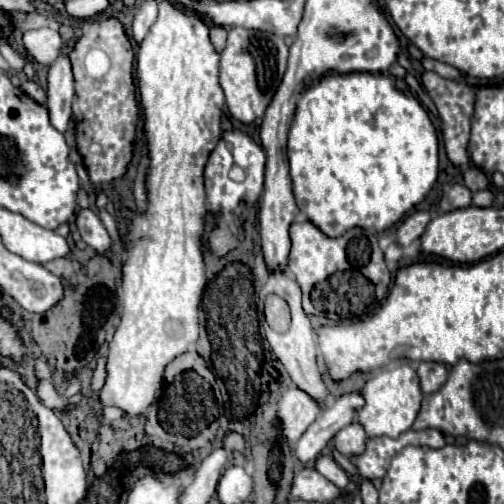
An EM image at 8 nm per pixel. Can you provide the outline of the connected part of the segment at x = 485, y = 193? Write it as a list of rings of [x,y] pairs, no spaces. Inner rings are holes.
[[[480,190],[472,196],[472,206],[478,208],[490,208],[492,206],[492,192],[490,190]]]

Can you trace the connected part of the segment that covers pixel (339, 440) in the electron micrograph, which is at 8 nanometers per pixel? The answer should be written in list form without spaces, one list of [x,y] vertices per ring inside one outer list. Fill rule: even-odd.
[[[358,422],[344,426],[334,436],[334,446],[346,456],[348,454],[360,454],[360,450],[364,450],[364,442],[366,442],[366,432]]]

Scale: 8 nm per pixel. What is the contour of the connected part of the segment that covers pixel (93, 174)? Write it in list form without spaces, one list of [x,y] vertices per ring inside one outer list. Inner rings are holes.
[[[102,18],[90,22],[84,34],[76,40],[72,48],[72,70],[76,84],[76,102],[72,104],[72,112],[76,118],[76,142],[78,152],[84,160],[86,170],[96,186],[104,186],[116,178],[122,178],[132,162],[134,144],[136,144],[136,128],[140,120],[140,104],[138,92],[134,84],[134,50],[132,42],[124,32],[124,26],[118,18]],[[90,50],[102,50],[110,58],[110,70],[102,78],[92,78],[86,72],[84,60]]]

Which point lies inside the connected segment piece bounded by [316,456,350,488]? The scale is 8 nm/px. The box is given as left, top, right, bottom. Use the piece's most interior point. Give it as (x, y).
(325, 465)

